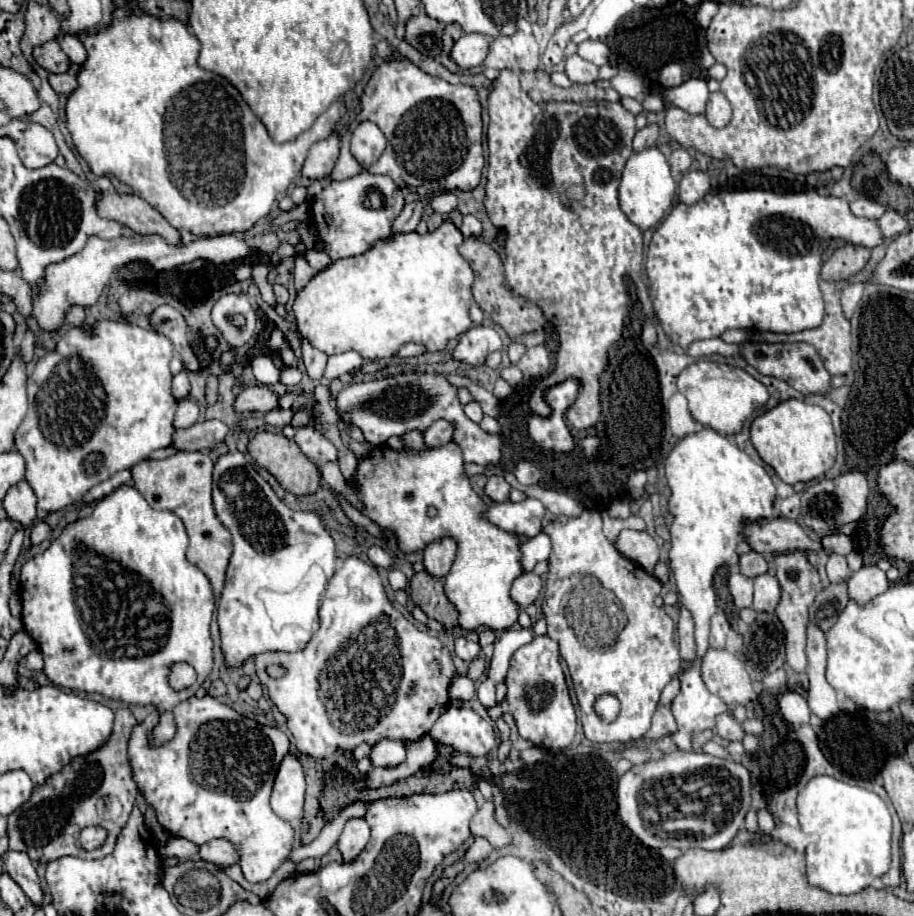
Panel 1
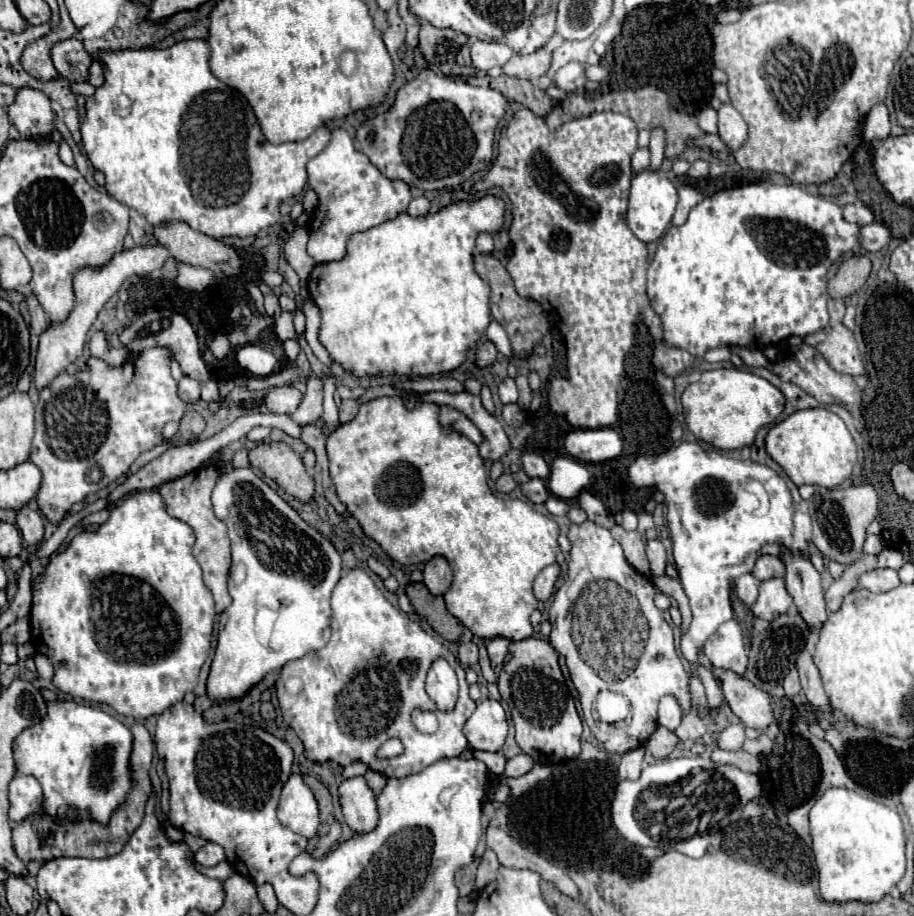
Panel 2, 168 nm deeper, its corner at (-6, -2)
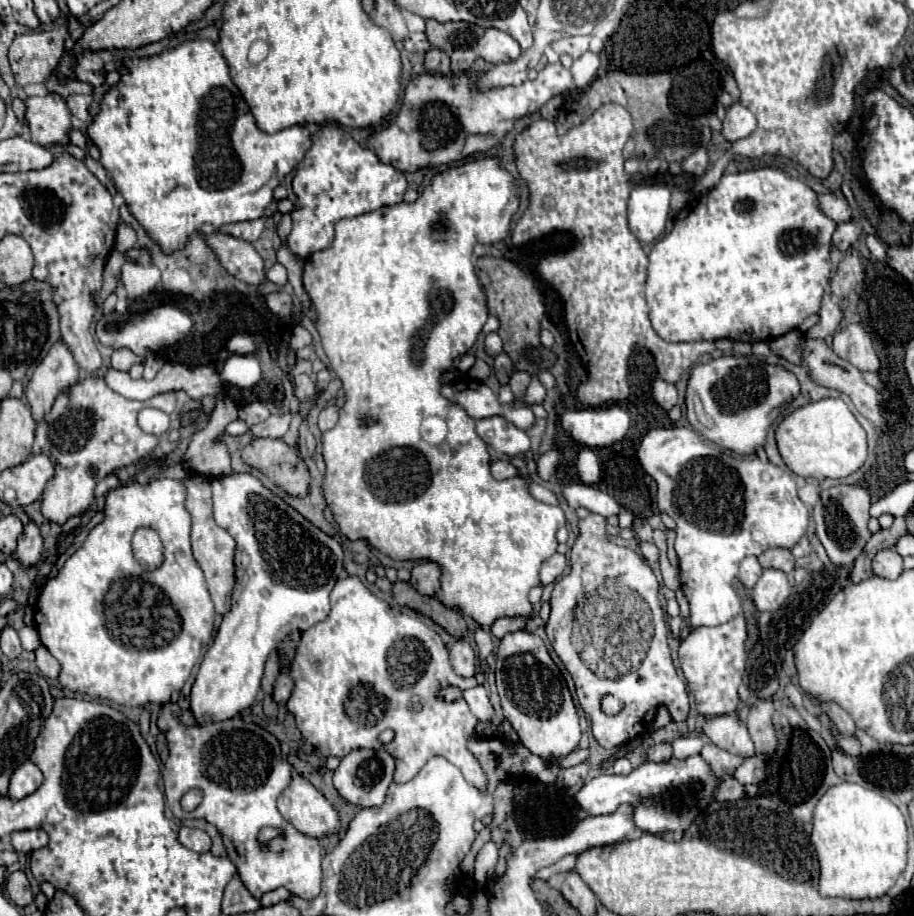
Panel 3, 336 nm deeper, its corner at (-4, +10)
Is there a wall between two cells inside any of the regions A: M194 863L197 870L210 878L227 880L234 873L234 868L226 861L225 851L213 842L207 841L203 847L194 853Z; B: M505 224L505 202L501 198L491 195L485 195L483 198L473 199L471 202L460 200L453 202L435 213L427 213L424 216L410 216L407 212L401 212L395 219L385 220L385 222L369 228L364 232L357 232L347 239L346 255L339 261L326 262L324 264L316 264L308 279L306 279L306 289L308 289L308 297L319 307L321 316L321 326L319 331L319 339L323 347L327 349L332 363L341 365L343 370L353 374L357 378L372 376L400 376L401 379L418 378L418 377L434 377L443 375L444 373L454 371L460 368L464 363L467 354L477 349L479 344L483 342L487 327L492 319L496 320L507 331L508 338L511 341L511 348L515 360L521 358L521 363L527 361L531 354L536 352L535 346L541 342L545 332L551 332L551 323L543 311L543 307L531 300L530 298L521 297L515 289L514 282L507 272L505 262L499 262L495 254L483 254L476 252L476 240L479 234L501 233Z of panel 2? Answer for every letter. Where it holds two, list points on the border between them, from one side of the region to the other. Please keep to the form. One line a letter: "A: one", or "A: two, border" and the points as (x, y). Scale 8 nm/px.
A: two, border (225, 861), (219, 861), (211, 866), (196, 863)
B: two, border (475, 251), (473, 253), (473, 268), (489, 288), (489, 310), (492, 318)

